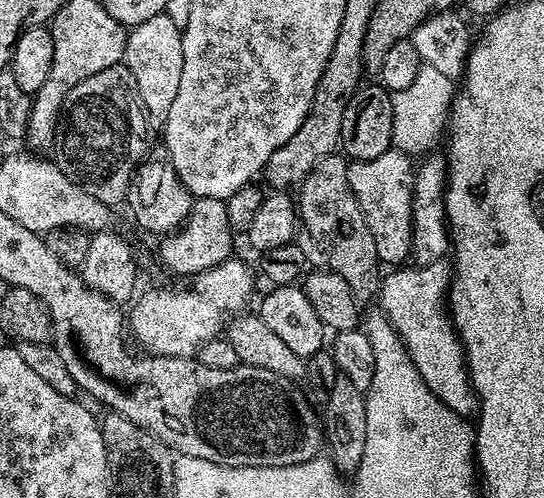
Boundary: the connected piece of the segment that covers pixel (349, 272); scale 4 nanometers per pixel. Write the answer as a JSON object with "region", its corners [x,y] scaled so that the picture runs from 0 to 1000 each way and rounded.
{"region":[[[612,307],[570,341],[546,388],[548,432],[574,482],[588,494],[603,540],[634,558],[649,590],[671,602],[699,584],[700,542],[689,478],[675,458],[665,418],[643,373],[642,325],[625,307]]]}

